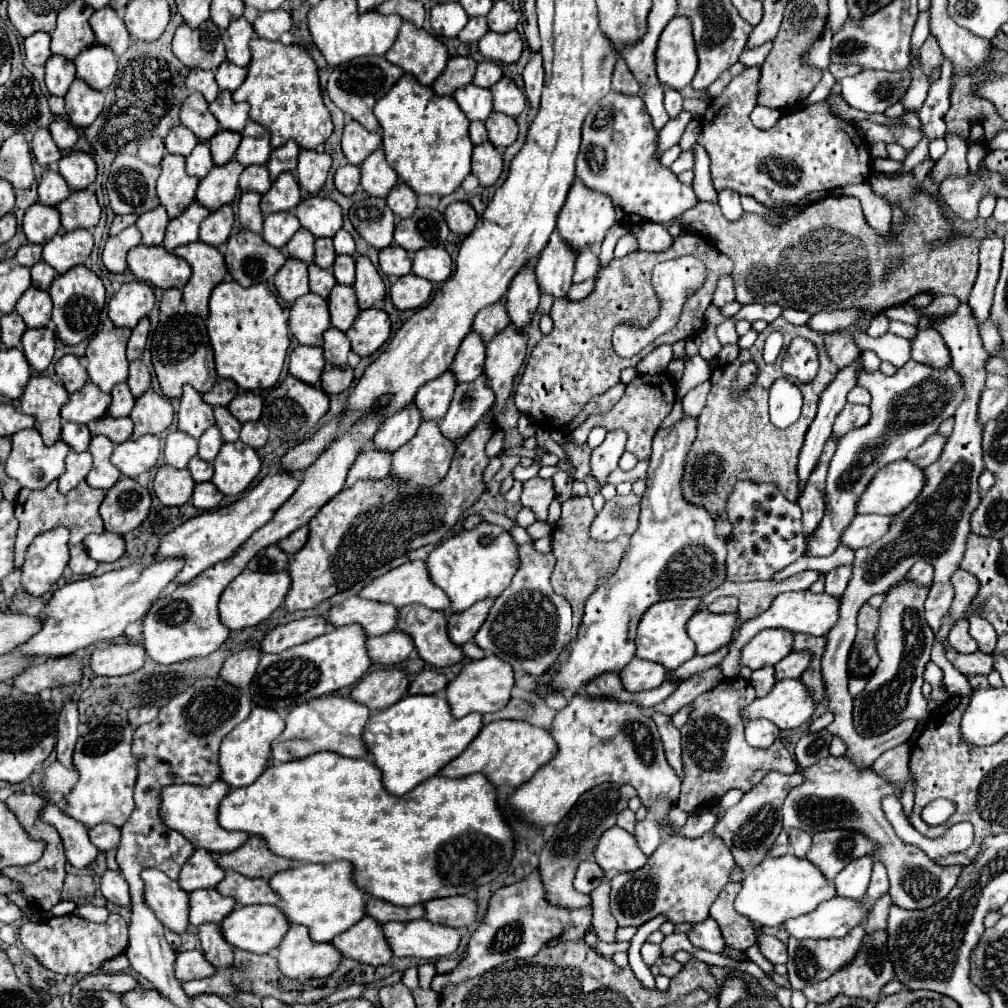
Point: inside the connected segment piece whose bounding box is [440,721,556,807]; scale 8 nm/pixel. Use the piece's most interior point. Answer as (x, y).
(507, 753)

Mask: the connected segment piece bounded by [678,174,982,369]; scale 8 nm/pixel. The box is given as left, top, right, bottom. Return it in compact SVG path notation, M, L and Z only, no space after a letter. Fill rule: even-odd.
M878 174L872 176L869 183L890 203L898 201L900 207L910 213L910 223L902 223L898 241L892 247L886 245L886 237L876 235L866 223L858 199L846 195L818 199L808 205L808 219L792 217L778 227L752 213L744 213L738 221L728 221L718 203L698 203L694 209L686 211L686 217L682 217L678 225L700 221L706 233L716 239L718 249L734 261L732 277L736 301L740 303L778 303L792 309L812 309L812 313L854 305L866 307L870 311L868 319L858 327L830 333L830 347L826 347L826 353L840 369L860 355L850 333L866 331L872 313L906 303L918 293L954 295L958 301L966 301L978 275L978 247L982 239L962 237L958 243L944 245L938 251L928 247L934 239L948 239L954 233L934 197L926 193L912 195L916 185L914 175L886 179ZM894 255L902 257L902 261L886 275L886 265Z

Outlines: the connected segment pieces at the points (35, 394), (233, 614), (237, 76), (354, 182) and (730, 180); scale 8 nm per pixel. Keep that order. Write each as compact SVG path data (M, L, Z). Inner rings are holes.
M32 377L20 397L22 413L36 417L36 429L46 445L54 445L60 439L60 407L68 401L68 391L50 377Z
M244 569L234 581L230 581L230 585L220 595L220 603L218 603L220 621L230 631L254 627L260 621L268 619L282 605L288 589L290 589L290 575L286 571L272 575L272 573L254 573L254 571Z
M226 61L216 71L216 83L218 83L220 89L236 91L244 83L246 75L248 75L248 69L246 67L238 67L238 65Z
M350 163L340 165L334 177L334 183L342 195L354 195L360 185L360 167L350 165Z
M760 67L744 69L726 85L720 97L710 101L702 117L698 143L710 153L710 171L716 191L732 189L760 203L776 205L798 201L812 191L832 191L844 185L864 183L870 177L872 161L866 141L860 137L856 125L830 109L828 99L812 103L806 111L796 111L792 117L780 119L772 129L762 131L749 119L758 93ZM852 141L856 141L854 155Z

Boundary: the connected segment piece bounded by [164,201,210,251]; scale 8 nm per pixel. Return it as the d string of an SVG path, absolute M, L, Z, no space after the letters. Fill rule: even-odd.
M192 201L192 205L176 219L172 219L166 227L166 237L164 237L164 247L168 251L174 251L180 245L188 245L198 239L198 229L200 223L210 215L206 207L202 207L198 201Z

